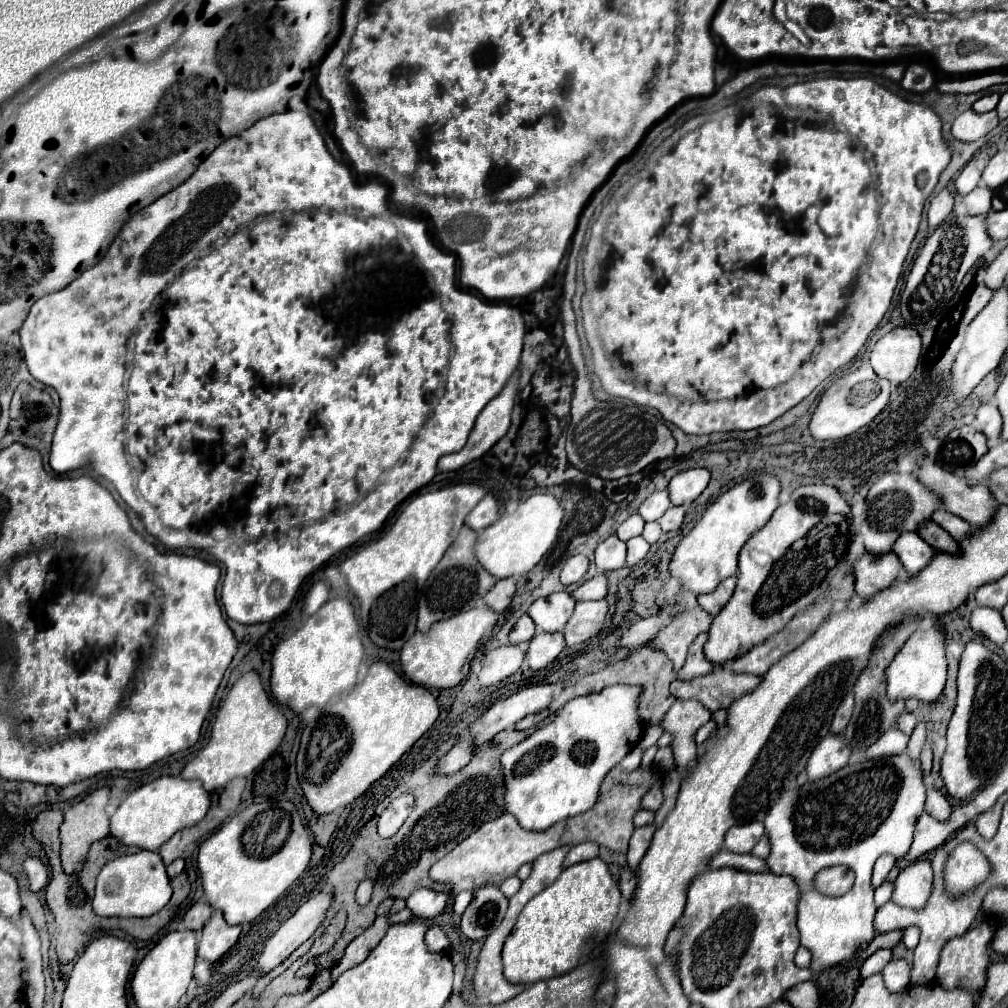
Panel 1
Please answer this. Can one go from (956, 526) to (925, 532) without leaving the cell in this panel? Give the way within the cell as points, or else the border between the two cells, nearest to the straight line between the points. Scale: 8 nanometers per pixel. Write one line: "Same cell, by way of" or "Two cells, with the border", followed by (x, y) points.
Two cells, with the border (931, 521), (939, 524), (959, 543)

